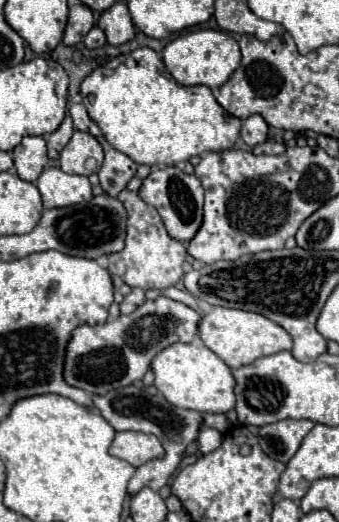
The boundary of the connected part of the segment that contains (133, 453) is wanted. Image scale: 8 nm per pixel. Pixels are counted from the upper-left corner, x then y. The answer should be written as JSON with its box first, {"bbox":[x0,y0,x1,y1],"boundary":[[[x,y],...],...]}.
{"bbox":[109,431,163,467],"boundary":[[[117,431],[109,447],[113,457],[129,461],[133,467],[147,463],[149,459],[163,457],[163,445],[155,435],[145,435],[137,431]]]}

